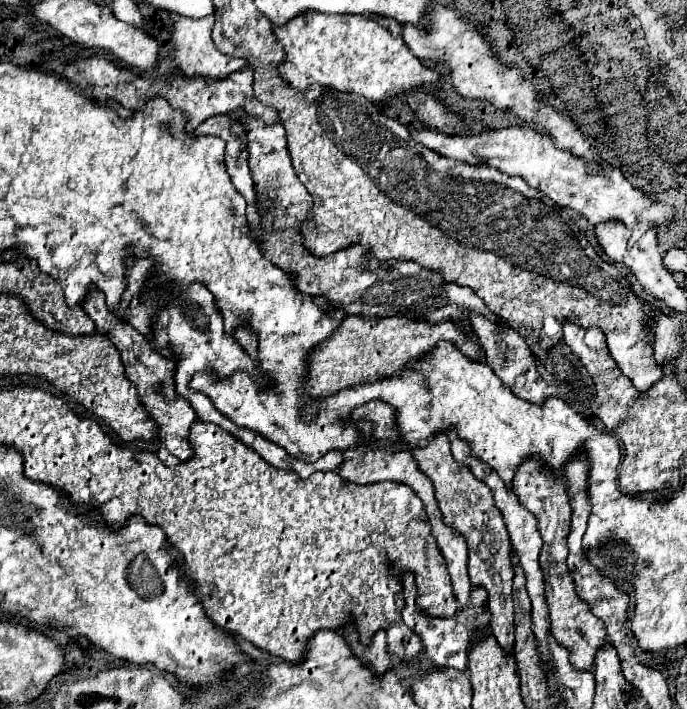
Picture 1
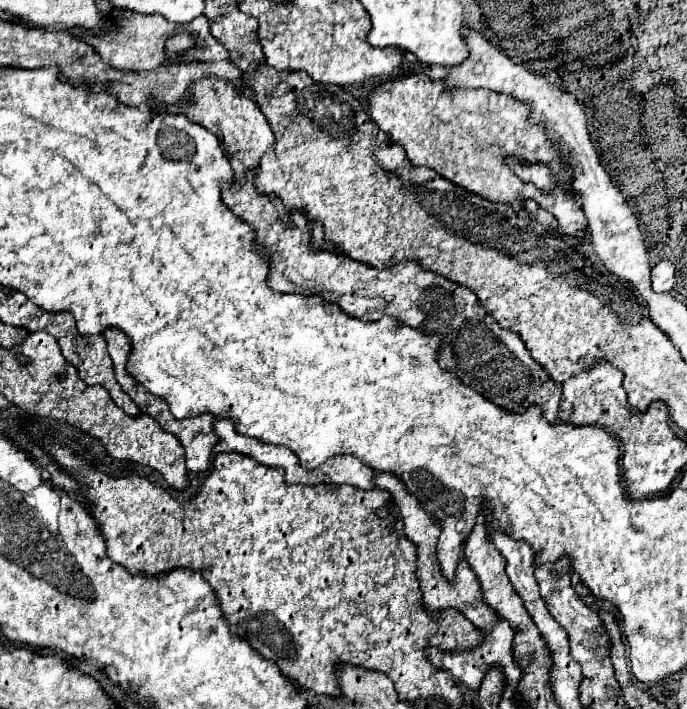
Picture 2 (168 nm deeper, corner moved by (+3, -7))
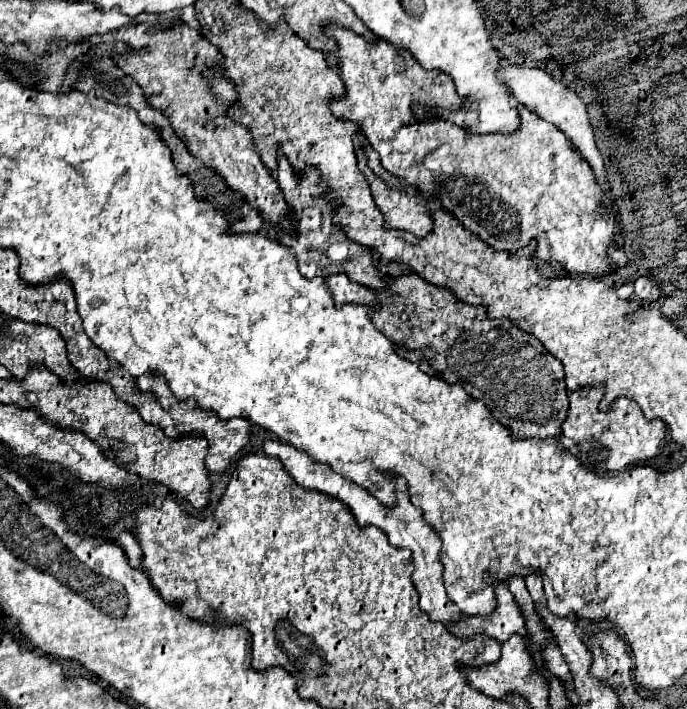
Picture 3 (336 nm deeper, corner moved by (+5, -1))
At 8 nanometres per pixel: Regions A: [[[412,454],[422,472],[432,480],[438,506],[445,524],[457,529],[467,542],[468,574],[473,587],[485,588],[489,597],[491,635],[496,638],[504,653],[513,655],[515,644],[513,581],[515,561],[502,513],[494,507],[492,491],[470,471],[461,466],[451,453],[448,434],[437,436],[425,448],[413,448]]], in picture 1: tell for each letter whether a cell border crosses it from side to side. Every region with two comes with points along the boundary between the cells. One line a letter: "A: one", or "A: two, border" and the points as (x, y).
A: one

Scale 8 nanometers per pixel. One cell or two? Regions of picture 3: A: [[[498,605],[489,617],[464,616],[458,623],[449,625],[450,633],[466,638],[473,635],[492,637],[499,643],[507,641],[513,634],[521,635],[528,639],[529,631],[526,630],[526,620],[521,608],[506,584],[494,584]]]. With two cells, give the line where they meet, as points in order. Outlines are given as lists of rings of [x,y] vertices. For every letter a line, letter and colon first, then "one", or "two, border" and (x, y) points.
A: one

